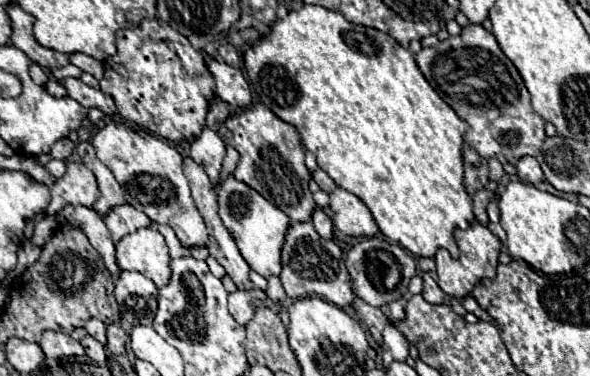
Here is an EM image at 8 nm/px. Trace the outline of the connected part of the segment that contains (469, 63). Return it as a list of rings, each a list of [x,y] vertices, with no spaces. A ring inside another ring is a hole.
[[[468,25],[462,35],[422,49],[416,55],[416,63],[438,95],[470,125],[464,141],[482,157],[496,157],[500,163],[514,165],[524,155],[540,153],[546,139],[544,119],[532,109],[530,93],[518,69],[482,25]]]

